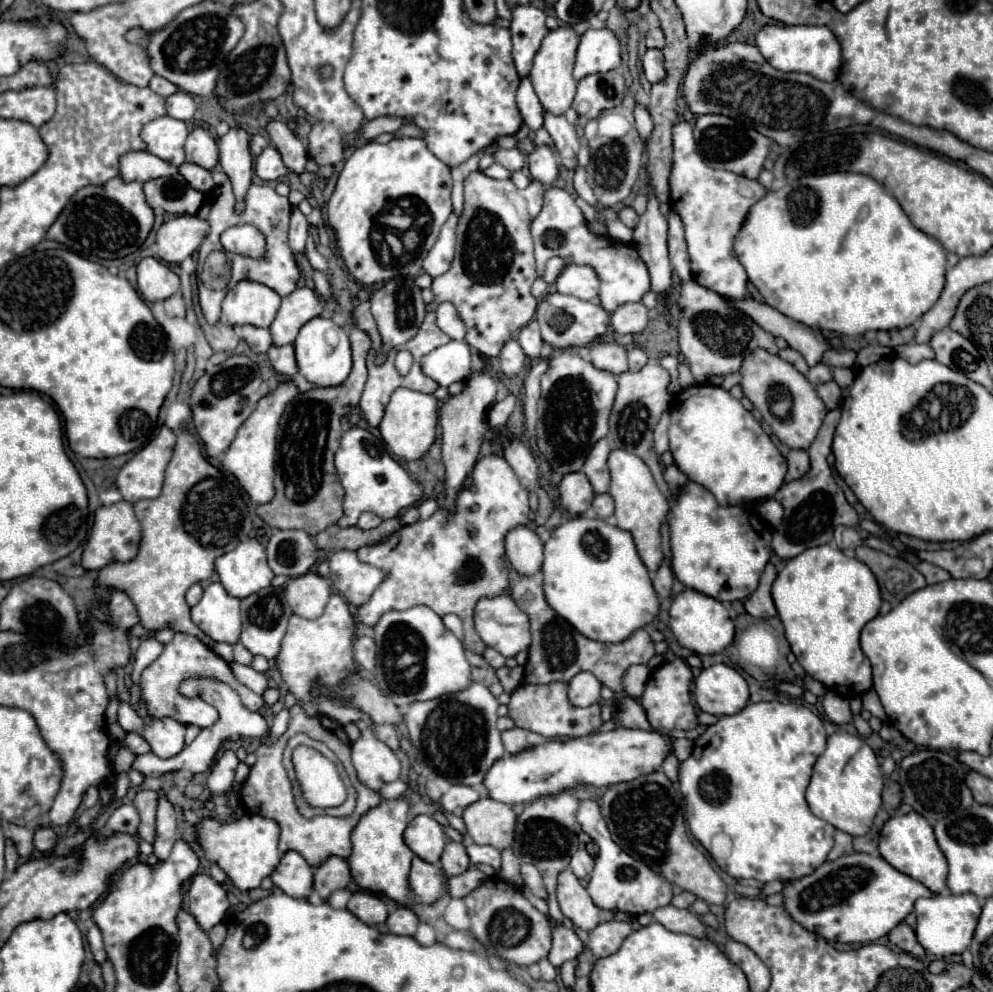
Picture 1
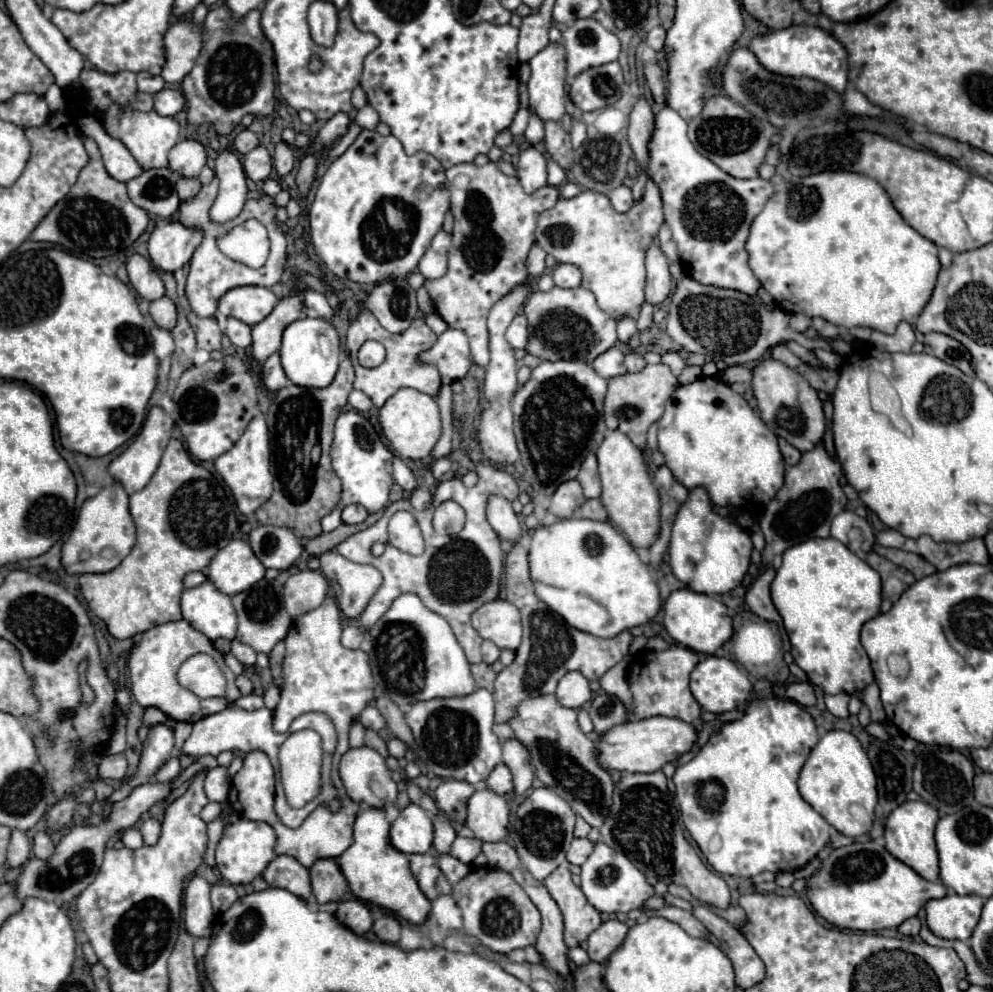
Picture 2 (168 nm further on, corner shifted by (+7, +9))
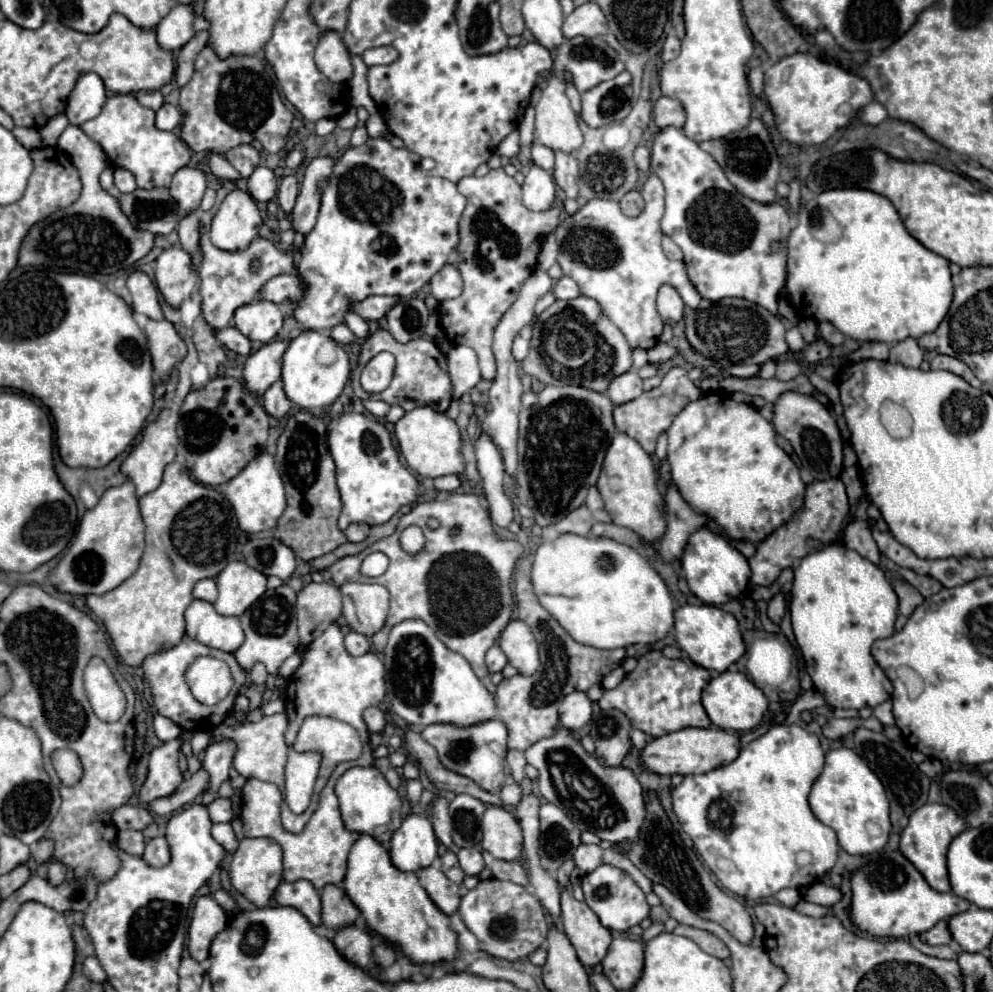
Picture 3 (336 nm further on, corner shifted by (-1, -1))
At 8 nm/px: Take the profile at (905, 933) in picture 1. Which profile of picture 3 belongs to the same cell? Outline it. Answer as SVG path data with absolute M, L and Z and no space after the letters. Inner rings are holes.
M940 920L934 928L922 932L922 934L920 934L920 940L926 942L926 944L950 944L950 942L952 942L952 936L950 936L950 932L948 932L946 920Z

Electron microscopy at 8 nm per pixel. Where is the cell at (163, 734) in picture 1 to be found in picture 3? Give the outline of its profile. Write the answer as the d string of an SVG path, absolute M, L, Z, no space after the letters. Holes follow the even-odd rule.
M168 740L156 746L148 760L148 776L140 788L140 802L148 804L160 796L172 794L182 782L178 768L180 758L180 740Z

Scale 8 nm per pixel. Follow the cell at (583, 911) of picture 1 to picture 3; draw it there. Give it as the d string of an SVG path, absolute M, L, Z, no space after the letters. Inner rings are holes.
M572 860L566 862L558 872L556 872L556 880L560 884L560 902L562 902L562 928L564 928L564 934L570 938L572 946L576 948L576 954L578 954L578 960L584 964L584 966L594 966L598 962L602 962L602 958L606 956L606 950L612 942L612 934L608 928L604 928L598 920L598 916L592 912L592 908L586 904L586 902L578 902L572 894L572 884L570 884L570 872L572 872L574 864Z

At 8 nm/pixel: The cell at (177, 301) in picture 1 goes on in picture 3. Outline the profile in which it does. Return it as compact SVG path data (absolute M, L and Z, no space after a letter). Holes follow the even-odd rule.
M148 320L144 332L148 336L148 348L158 372L158 380L164 380L178 360L186 356L186 344L176 326L168 320Z

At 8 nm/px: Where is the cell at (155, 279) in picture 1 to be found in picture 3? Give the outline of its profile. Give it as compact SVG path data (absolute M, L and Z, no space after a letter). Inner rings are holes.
M136 270L134 274L130 274L126 286L132 294L132 308L136 312L142 312L152 320L164 318L162 308L160 308L160 292L146 272Z

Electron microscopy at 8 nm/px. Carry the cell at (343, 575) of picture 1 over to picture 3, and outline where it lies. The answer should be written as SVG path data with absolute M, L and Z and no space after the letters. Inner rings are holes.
M344 582L340 586L344 600L344 618L354 632L372 636L384 626L390 594L382 584Z

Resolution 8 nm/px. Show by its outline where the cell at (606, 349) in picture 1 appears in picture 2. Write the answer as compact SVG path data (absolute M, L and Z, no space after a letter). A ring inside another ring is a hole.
M614 346L610 348L606 354L600 354L594 362L592 362L592 368L606 380L610 378L616 378L616 376L622 376L626 374L626 366L624 366L624 354Z

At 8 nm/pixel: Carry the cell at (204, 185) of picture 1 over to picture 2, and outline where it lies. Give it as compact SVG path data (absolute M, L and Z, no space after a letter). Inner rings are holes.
M180 178L176 182L176 192L178 192L178 198L180 202L190 202L196 198L196 194L200 192L200 182L198 178Z

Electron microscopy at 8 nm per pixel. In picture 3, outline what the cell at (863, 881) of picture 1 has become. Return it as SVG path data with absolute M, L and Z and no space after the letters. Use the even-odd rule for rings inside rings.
M884 852L866 866L850 874L852 902L850 920L862 932L880 938L906 938L930 930L936 922L968 910L968 902L952 892L936 892L928 886L922 874L900 854Z

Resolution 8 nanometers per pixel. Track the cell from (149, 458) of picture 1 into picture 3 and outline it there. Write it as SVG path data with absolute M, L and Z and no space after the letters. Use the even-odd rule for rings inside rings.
M162 410L160 416L144 428L142 440L136 444L136 448L122 462L120 470L122 470L122 474L126 478L130 478L134 482L138 498L142 498L144 494L148 494L154 488L158 488L158 484L162 482L164 468L174 460L174 456L176 456L176 444L178 444L176 424L178 424L178 412L174 412L174 410Z

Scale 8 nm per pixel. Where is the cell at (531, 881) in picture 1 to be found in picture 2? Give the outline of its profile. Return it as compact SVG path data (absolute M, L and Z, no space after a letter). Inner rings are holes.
M526 874L524 890L542 914L542 930L538 942L534 944L534 948L542 956L542 964L560 976L570 976L568 946L564 944L562 938L564 926L562 926L562 912L558 910L558 904L550 898L546 886L534 880L530 874Z

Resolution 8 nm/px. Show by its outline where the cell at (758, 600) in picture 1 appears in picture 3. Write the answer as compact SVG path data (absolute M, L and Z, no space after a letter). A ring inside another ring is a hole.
M778 592L776 596L772 596L772 600L768 602L768 610L766 610L768 618L774 622L774 624L780 624L784 614L786 614L786 596L782 592Z

